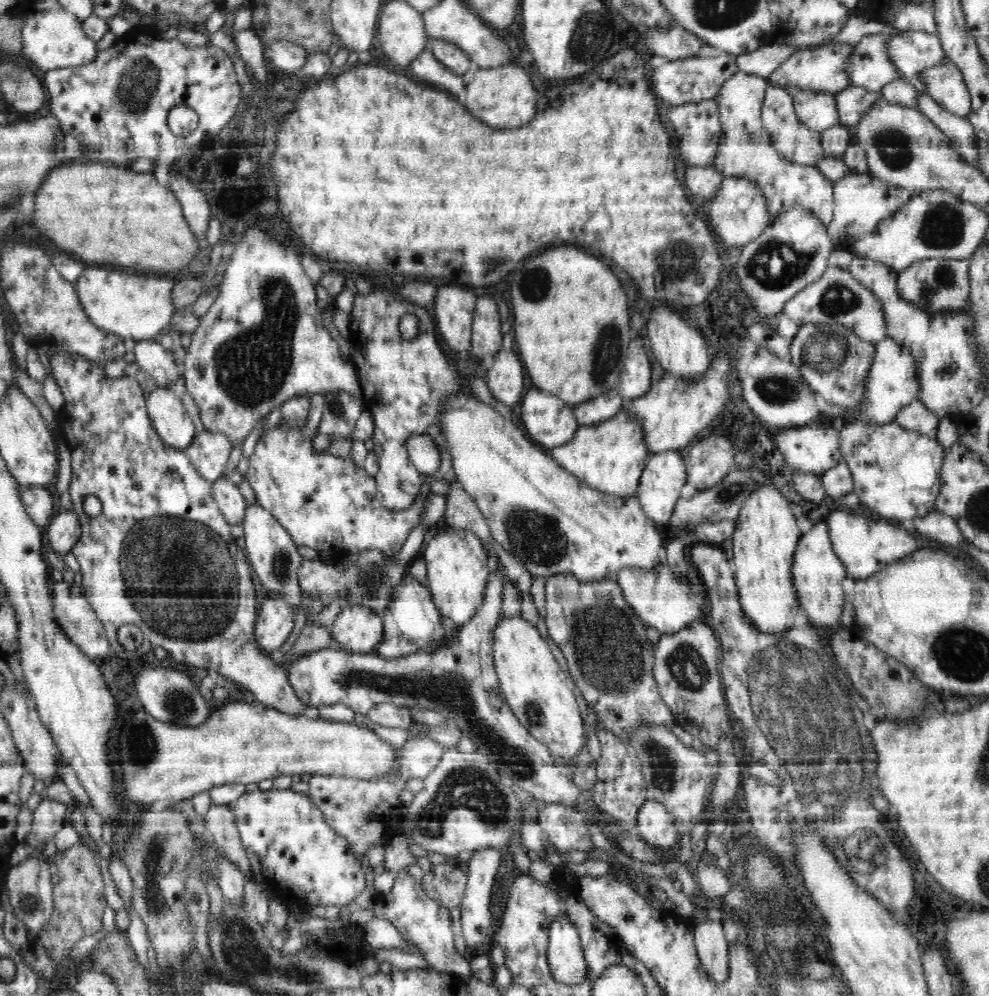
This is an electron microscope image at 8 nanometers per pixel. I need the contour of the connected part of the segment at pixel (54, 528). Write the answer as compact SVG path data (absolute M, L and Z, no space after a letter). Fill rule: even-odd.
M64 508L56 511L48 526L49 547L62 557L74 548L81 535L81 524L74 511L67 512Z

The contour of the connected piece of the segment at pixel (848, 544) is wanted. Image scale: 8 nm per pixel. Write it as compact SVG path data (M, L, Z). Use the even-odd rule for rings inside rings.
M832 509L827 519L827 534L831 548L842 561L848 577L864 581L886 565L906 558L918 549L918 536L908 523L899 523L876 514L856 514L852 509Z

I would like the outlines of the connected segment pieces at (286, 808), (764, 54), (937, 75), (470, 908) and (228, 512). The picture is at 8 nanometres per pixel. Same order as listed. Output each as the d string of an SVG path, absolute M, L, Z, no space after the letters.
M256 787L227 804L233 811L235 825L239 830L241 844L252 863L253 880L260 883L270 894L279 898L289 909L302 910L318 904L346 906L360 895L364 888L365 870L358 857L354 856L346 840L337 836L323 820L322 812L304 793L293 789L270 789L266 792Z
M772 42L752 53L742 53L736 57L736 64L740 71L756 74L765 79L770 76L791 54L801 50L794 46Z
M950 60L922 72L926 83L926 94L943 108L961 118L967 118L971 111L971 94L963 79L962 71Z
M486 848L475 850L469 860L468 882L459 906L461 907L461 931L469 952L476 949L478 944L486 942L486 937L490 935L490 924L492 924L492 885L498 873L500 861L500 849Z
M222 474L212 483L212 490L214 500L226 521L231 525L240 525L247 505L238 486Z

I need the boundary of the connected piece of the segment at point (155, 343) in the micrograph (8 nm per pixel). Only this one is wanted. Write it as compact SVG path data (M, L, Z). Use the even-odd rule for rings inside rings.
M158 339L134 342L133 351L138 367L146 371L158 387L171 388L178 382L174 352L166 350Z

